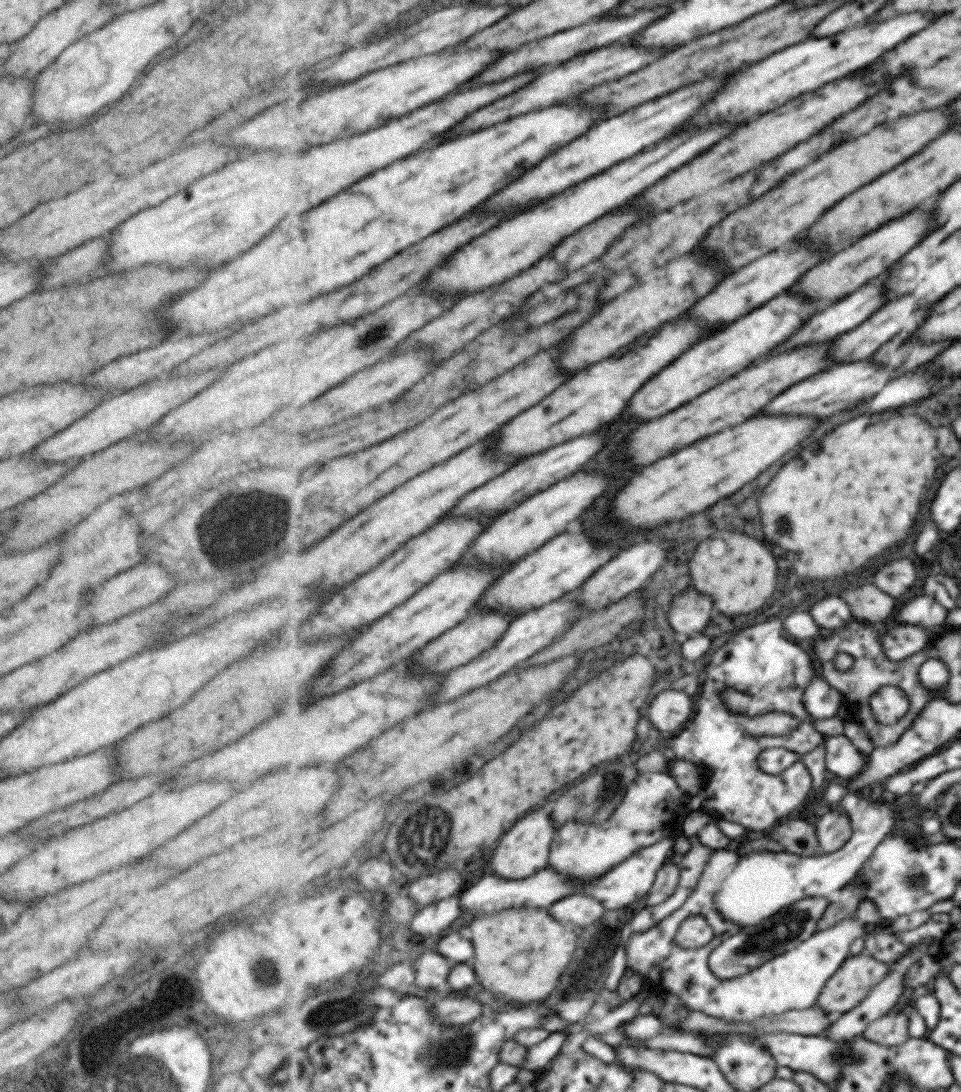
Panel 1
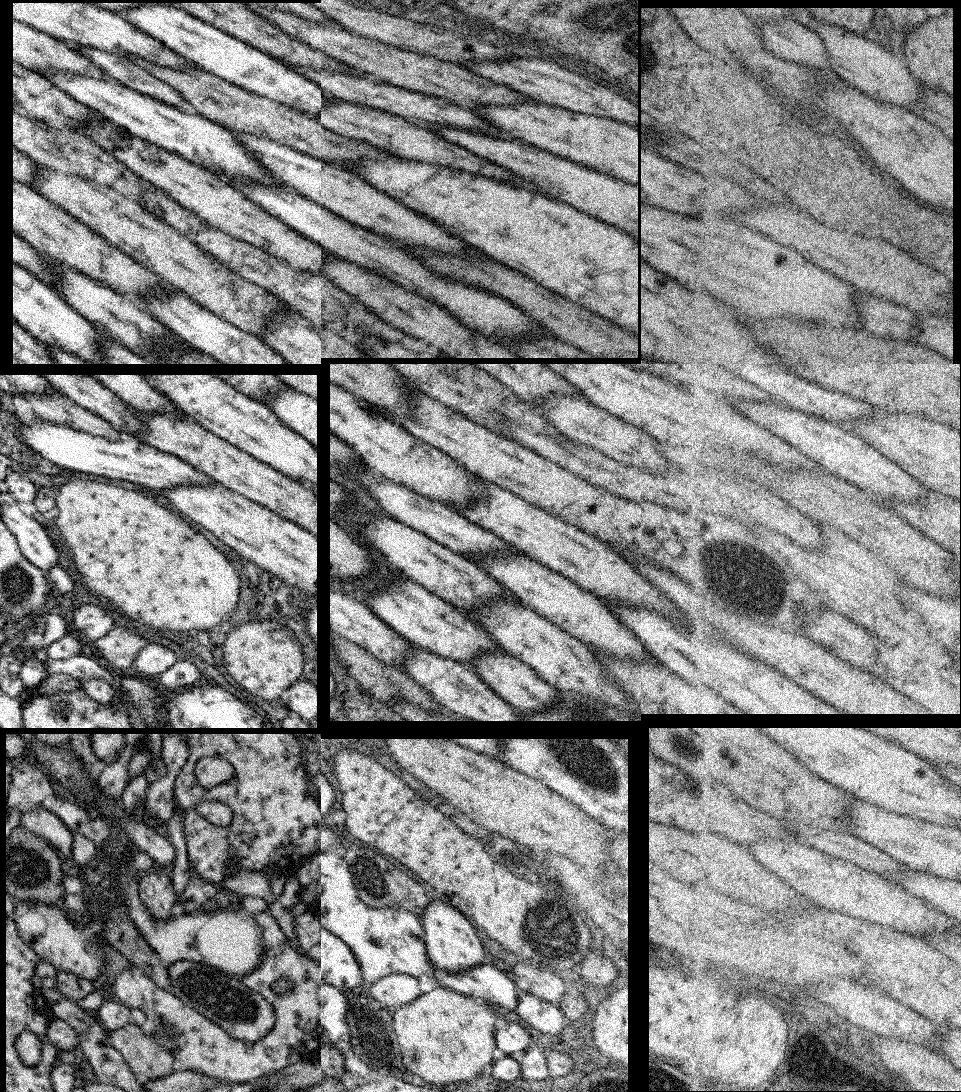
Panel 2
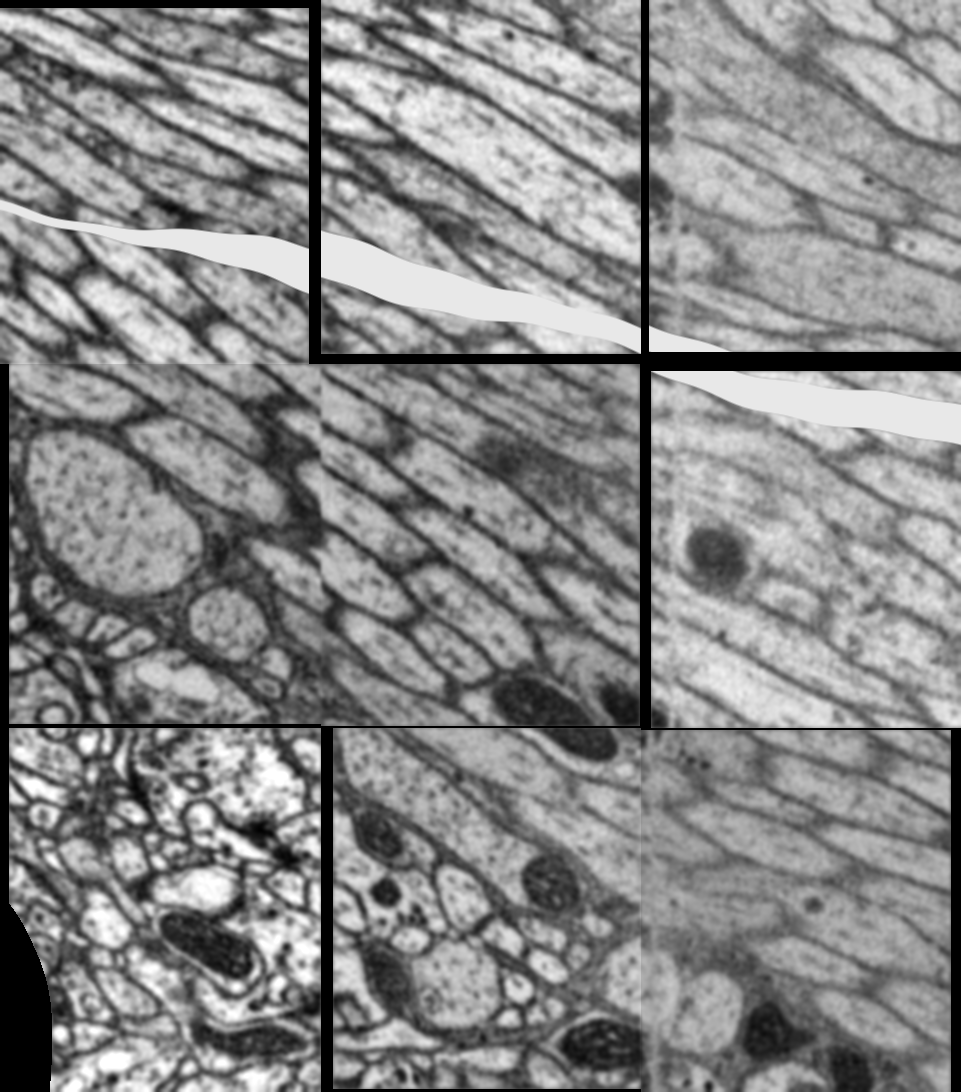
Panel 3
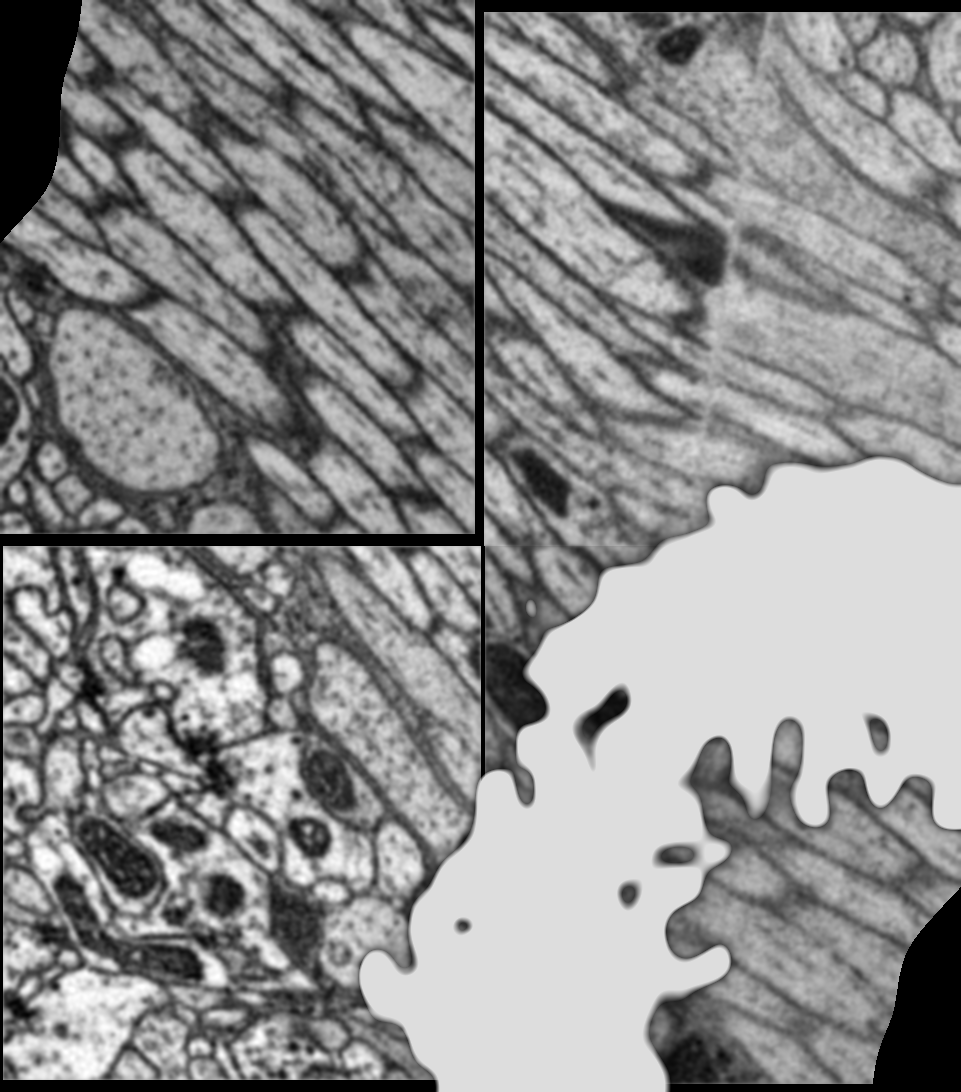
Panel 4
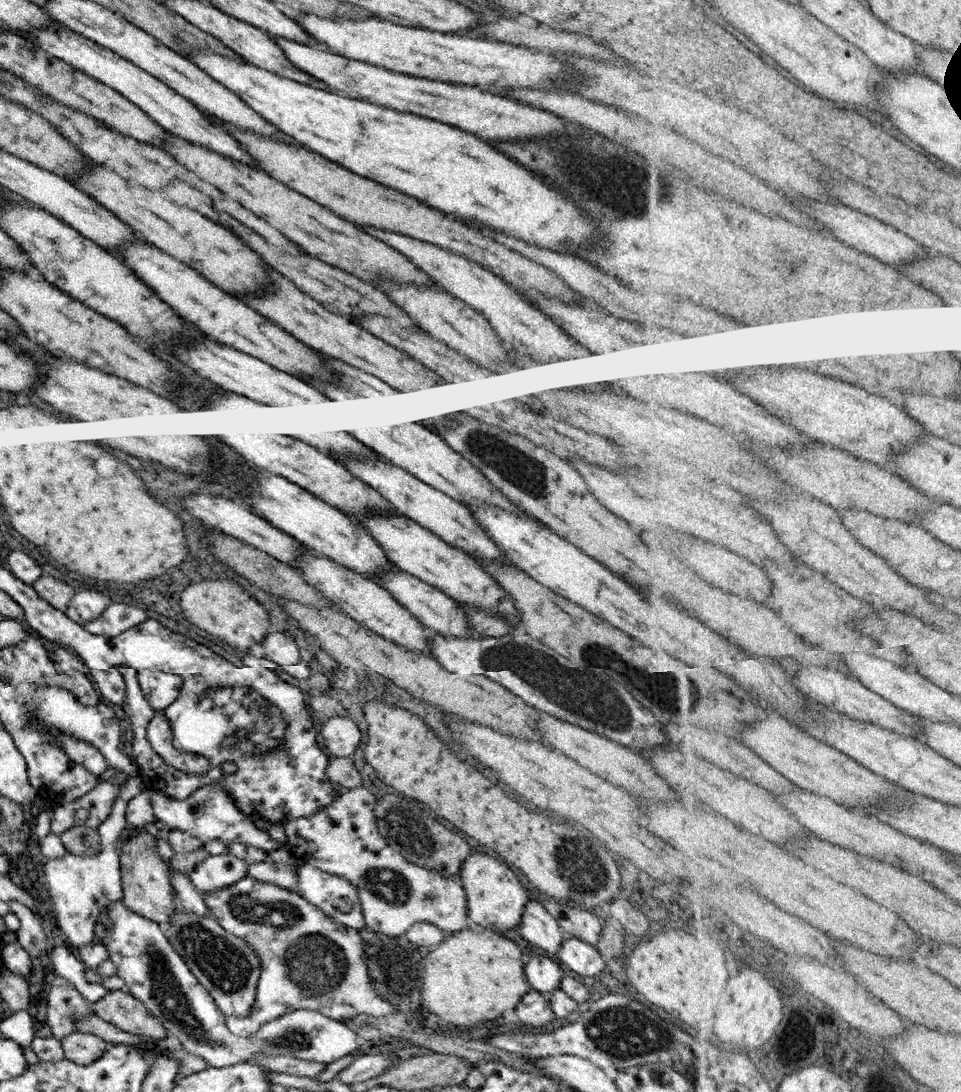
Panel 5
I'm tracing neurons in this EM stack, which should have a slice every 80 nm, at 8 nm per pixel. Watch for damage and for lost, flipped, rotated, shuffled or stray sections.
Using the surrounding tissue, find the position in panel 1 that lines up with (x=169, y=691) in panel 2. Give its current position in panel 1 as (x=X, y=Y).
(x=823, y=645)

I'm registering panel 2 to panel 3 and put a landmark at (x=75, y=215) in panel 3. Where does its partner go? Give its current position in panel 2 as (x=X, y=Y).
(x=126, y=279)

